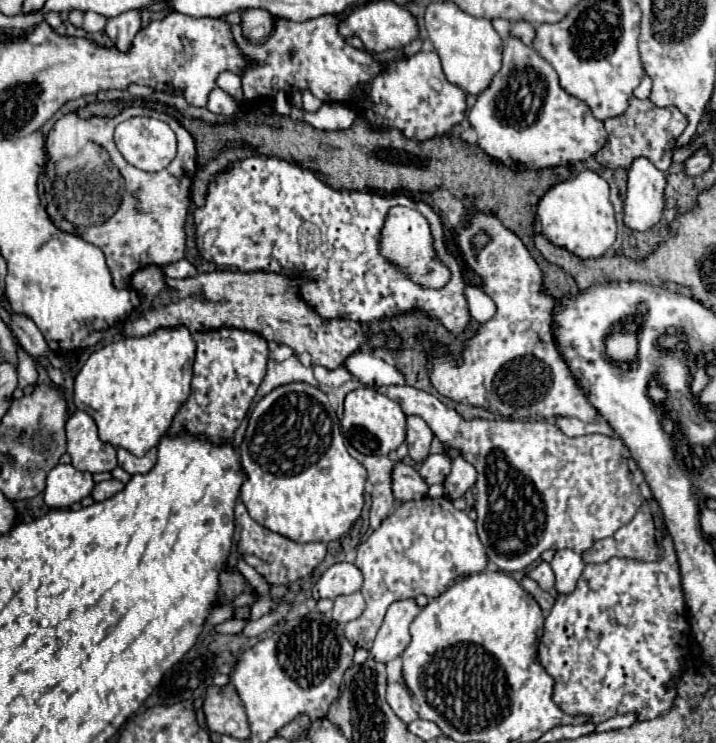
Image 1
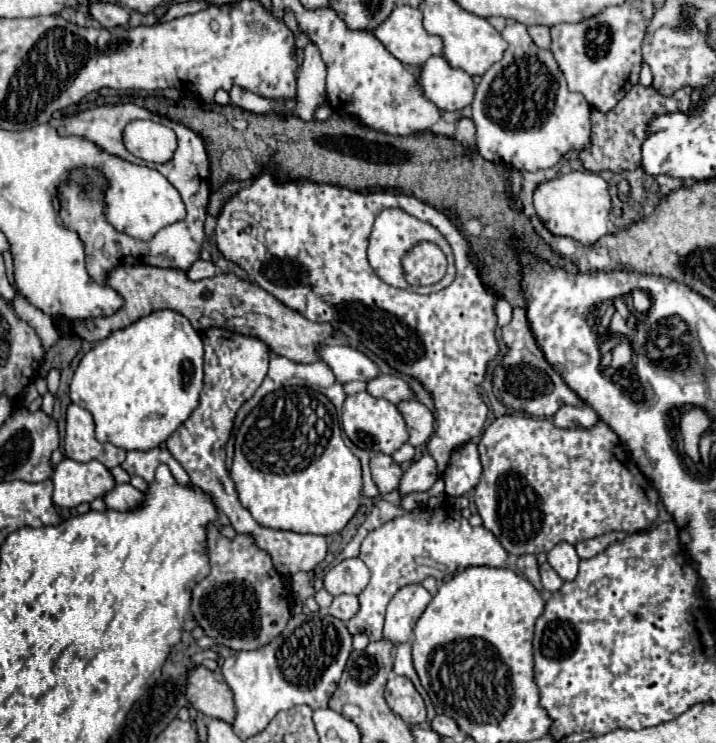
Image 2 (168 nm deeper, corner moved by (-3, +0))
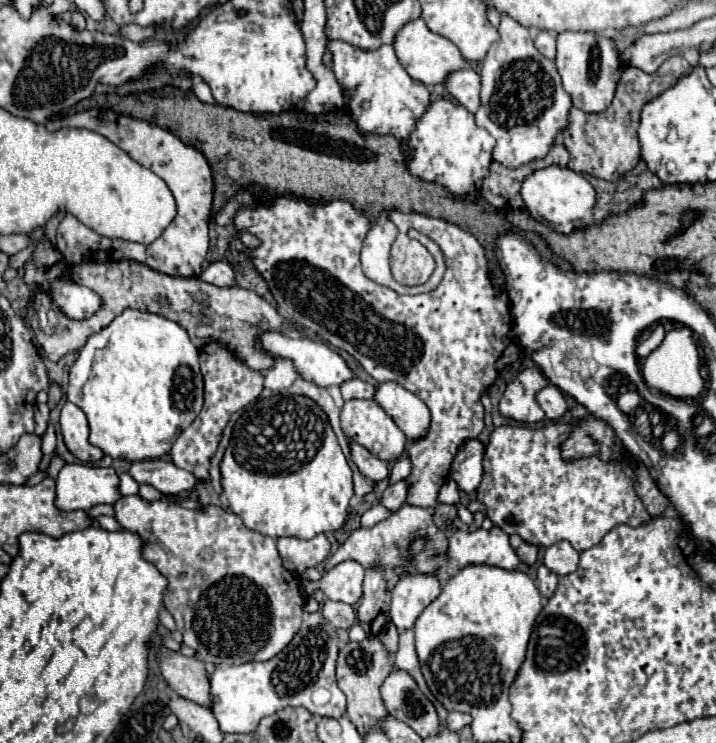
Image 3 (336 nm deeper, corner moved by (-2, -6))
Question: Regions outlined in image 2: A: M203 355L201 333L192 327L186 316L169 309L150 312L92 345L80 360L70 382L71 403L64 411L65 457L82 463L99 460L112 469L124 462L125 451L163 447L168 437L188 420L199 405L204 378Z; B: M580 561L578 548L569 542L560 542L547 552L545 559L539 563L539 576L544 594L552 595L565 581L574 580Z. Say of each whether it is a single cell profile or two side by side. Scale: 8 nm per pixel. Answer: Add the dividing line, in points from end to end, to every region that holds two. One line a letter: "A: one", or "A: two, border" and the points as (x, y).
A: two, border (71, 403), (81, 405), (91, 415), (94, 436), (98, 440), (112, 443), (124, 451)
B: two, border (545, 558), (551, 568), (564, 581)

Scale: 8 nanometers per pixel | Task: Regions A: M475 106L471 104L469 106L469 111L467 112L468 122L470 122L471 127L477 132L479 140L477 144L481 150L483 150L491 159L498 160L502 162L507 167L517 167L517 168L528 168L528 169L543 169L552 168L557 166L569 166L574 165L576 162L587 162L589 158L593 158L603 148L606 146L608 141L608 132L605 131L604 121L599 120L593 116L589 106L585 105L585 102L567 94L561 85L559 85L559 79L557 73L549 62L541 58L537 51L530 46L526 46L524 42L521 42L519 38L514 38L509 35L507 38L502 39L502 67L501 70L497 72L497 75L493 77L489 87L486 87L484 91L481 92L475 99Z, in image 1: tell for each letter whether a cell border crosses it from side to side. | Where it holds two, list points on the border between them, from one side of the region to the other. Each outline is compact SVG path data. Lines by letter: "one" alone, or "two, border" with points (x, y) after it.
A: one

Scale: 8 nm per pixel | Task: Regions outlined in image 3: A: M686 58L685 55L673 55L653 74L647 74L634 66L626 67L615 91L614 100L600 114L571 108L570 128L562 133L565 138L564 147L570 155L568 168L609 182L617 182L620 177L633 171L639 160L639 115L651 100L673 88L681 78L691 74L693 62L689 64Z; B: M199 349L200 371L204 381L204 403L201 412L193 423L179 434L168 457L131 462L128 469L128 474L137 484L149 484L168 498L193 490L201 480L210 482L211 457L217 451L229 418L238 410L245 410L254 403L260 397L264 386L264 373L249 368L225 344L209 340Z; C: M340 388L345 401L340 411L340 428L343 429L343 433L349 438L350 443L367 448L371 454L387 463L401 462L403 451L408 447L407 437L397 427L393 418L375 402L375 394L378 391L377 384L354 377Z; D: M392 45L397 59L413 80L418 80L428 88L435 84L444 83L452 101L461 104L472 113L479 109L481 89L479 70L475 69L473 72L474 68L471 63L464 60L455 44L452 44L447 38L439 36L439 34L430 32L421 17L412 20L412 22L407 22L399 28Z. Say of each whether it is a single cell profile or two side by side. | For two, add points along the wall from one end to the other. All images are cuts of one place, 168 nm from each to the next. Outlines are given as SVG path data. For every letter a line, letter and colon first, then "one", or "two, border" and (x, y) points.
A: one
B: two, border (167, 457), (179, 467), (186, 469), (197, 483)
C: two, border (374, 399), (354, 398), (345, 401)
D: two, border (472, 67), (450, 71), (444, 77), (444, 82)

